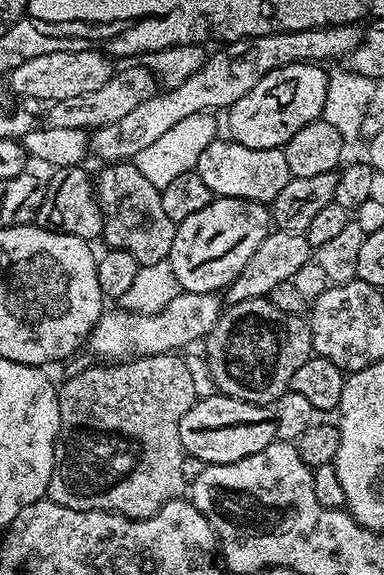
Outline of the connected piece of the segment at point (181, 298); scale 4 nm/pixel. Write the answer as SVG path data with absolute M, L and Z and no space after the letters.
M181 291L160 312L153 315L134 314L123 309L105 310L88 334L87 350L92 350L100 361L140 359L144 355L166 355L179 352L180 347L199 344L220 320L221 296L216 293Z

